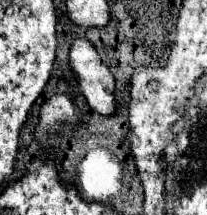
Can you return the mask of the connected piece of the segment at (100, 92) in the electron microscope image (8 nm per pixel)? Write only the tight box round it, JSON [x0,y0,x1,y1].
[70,36,114,114]

